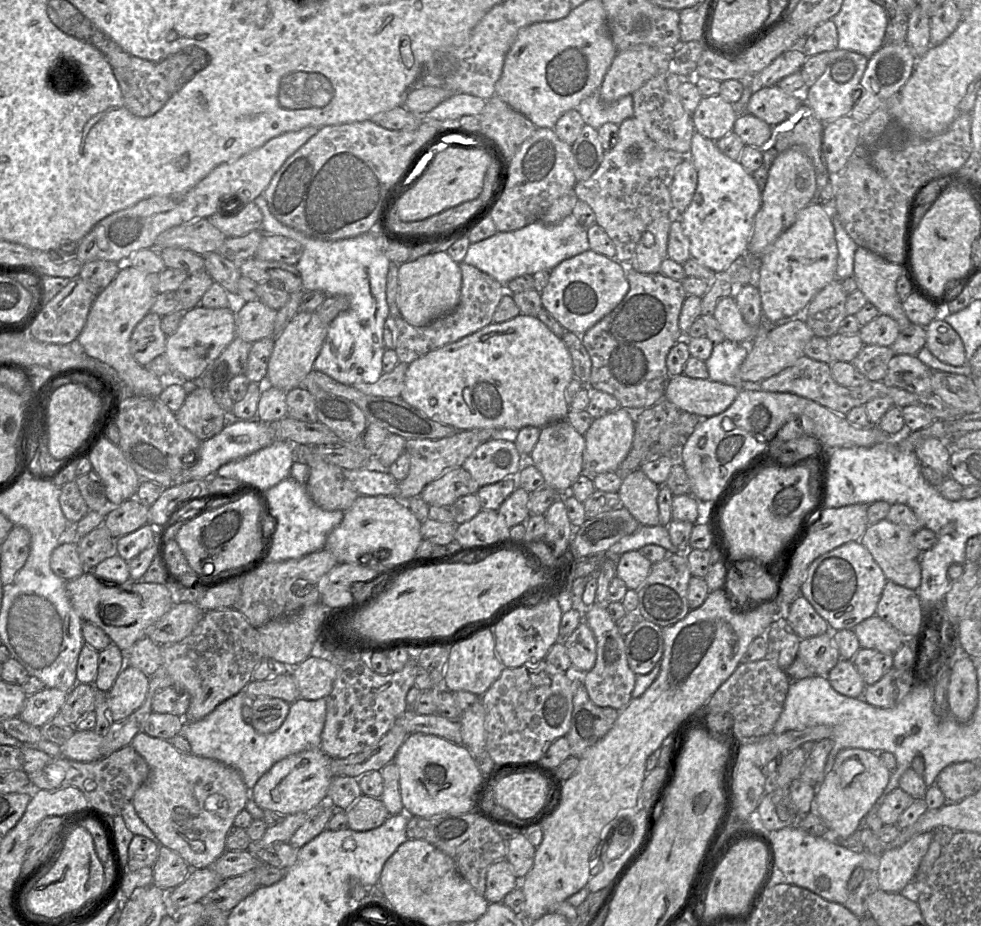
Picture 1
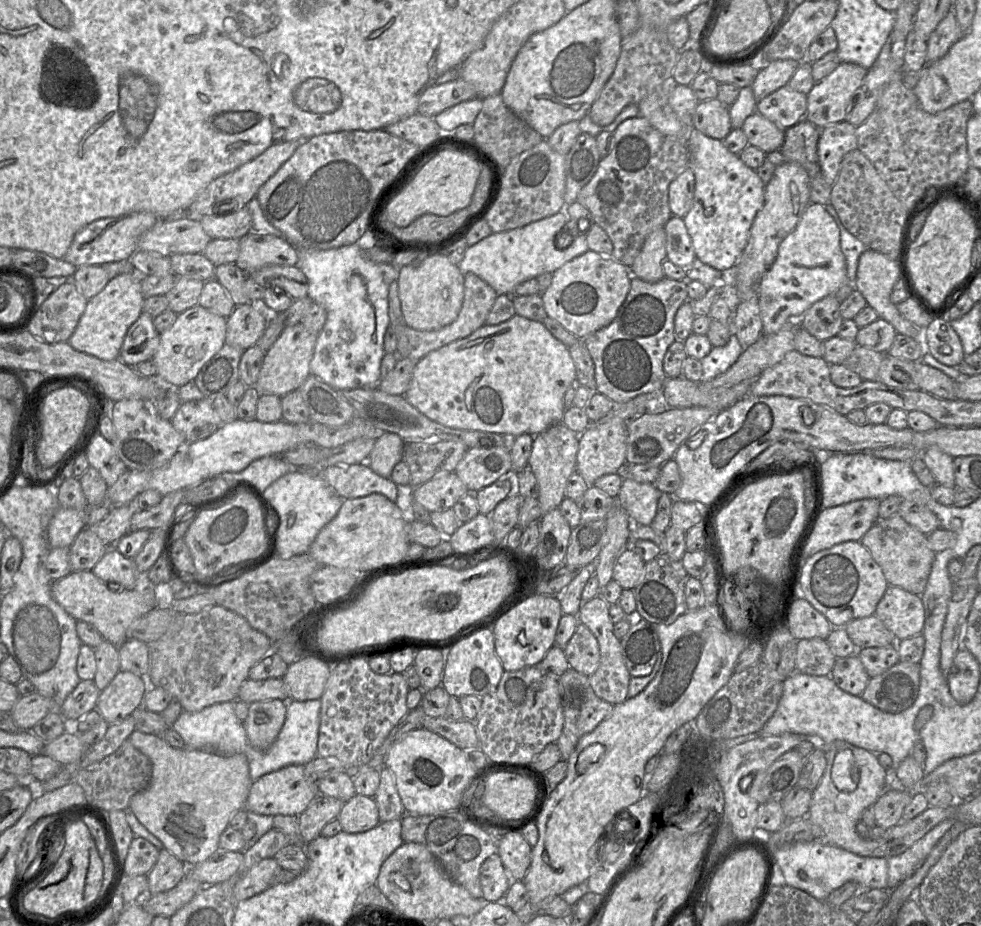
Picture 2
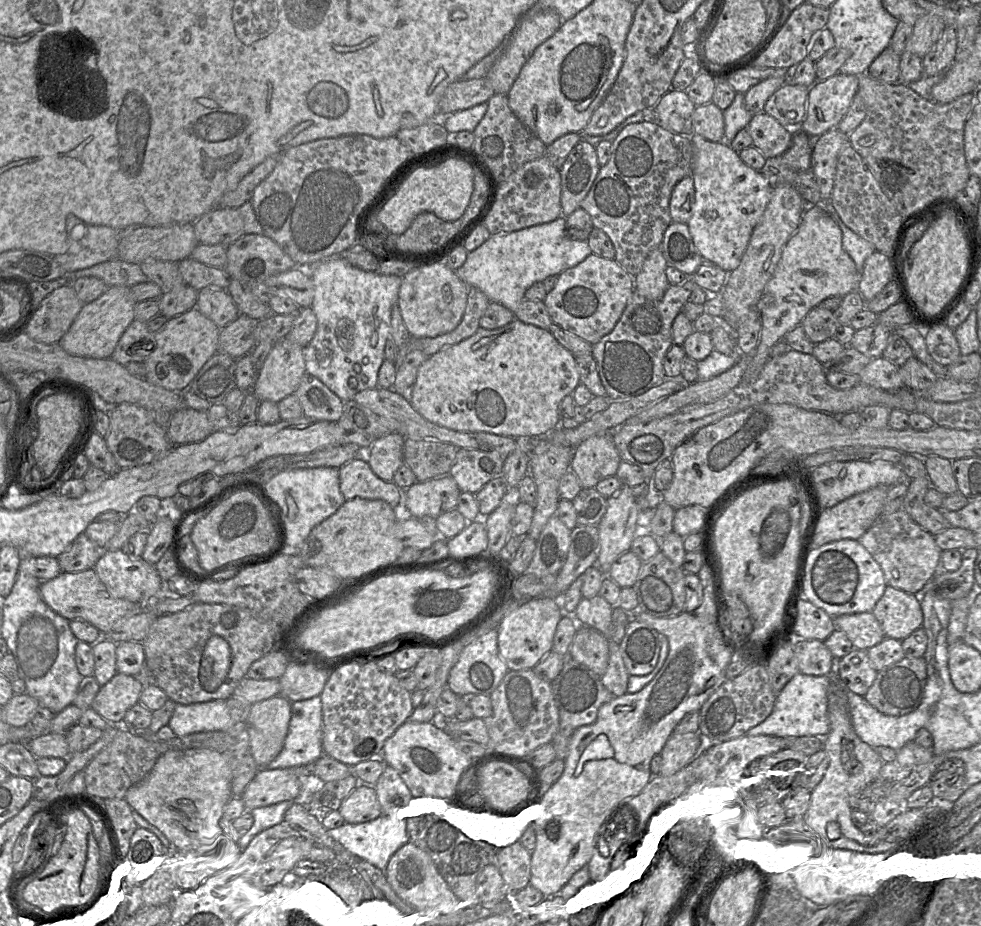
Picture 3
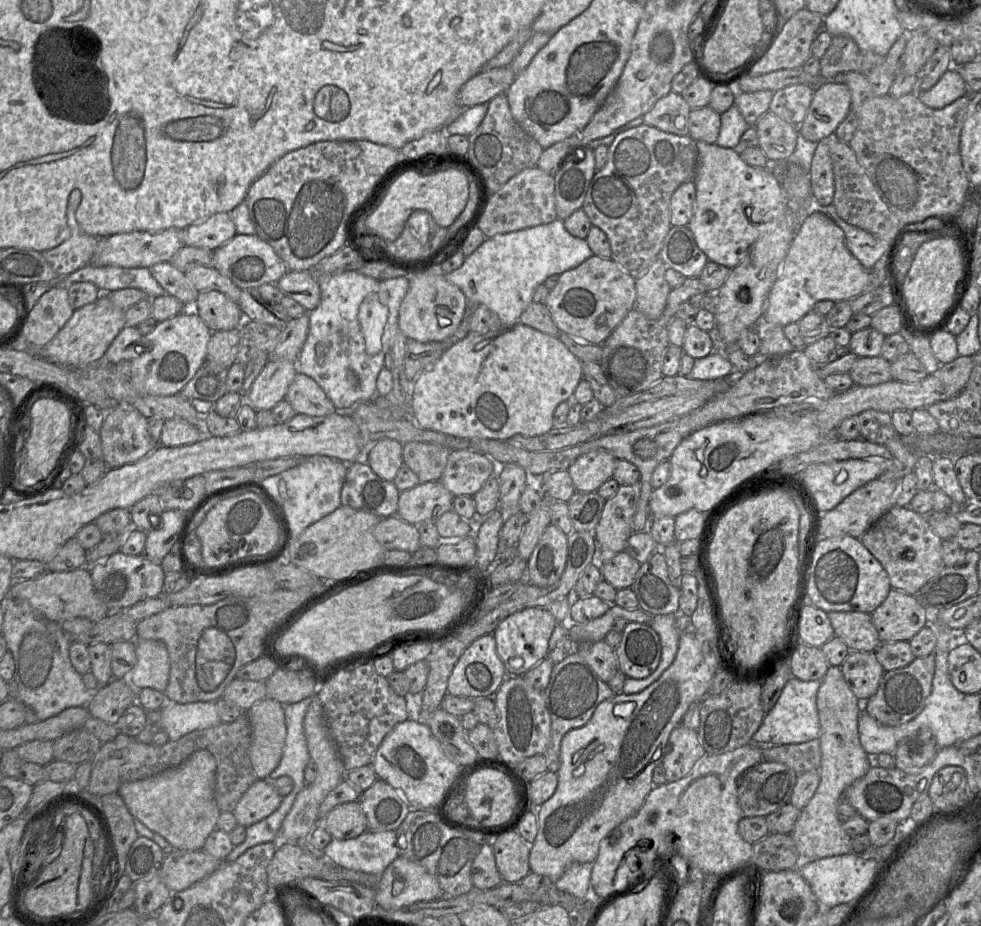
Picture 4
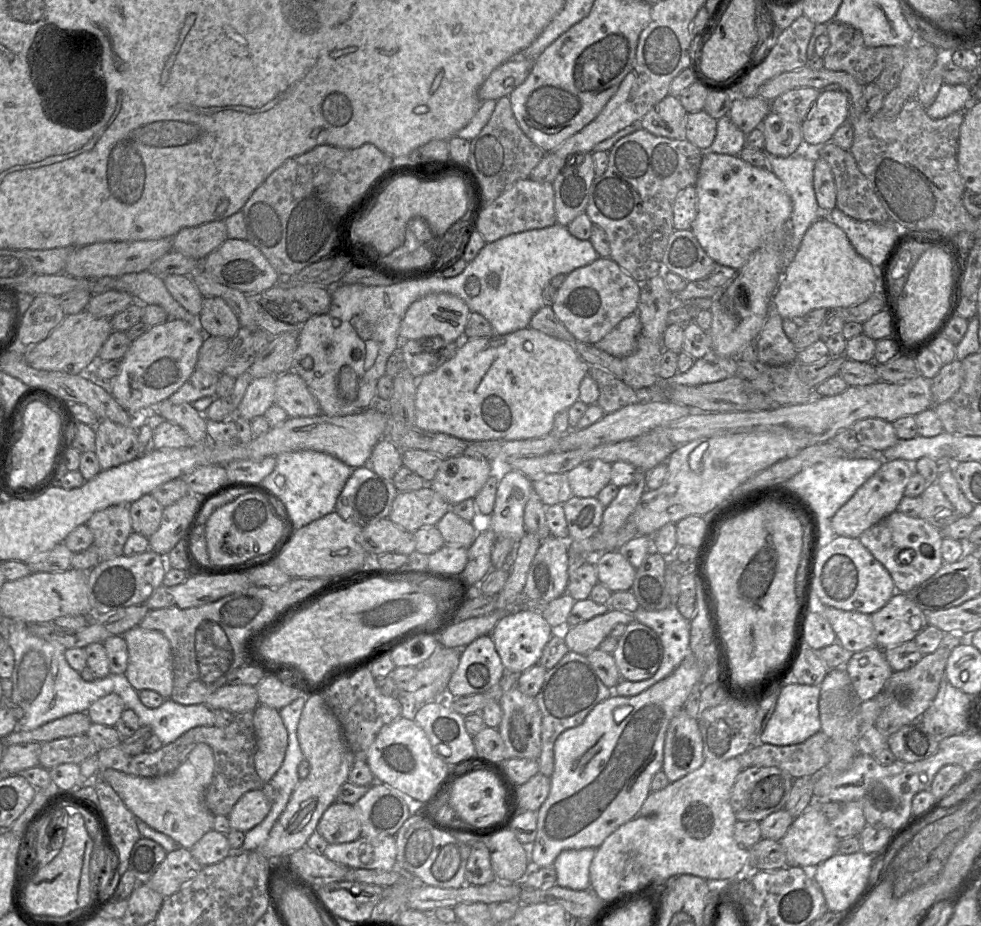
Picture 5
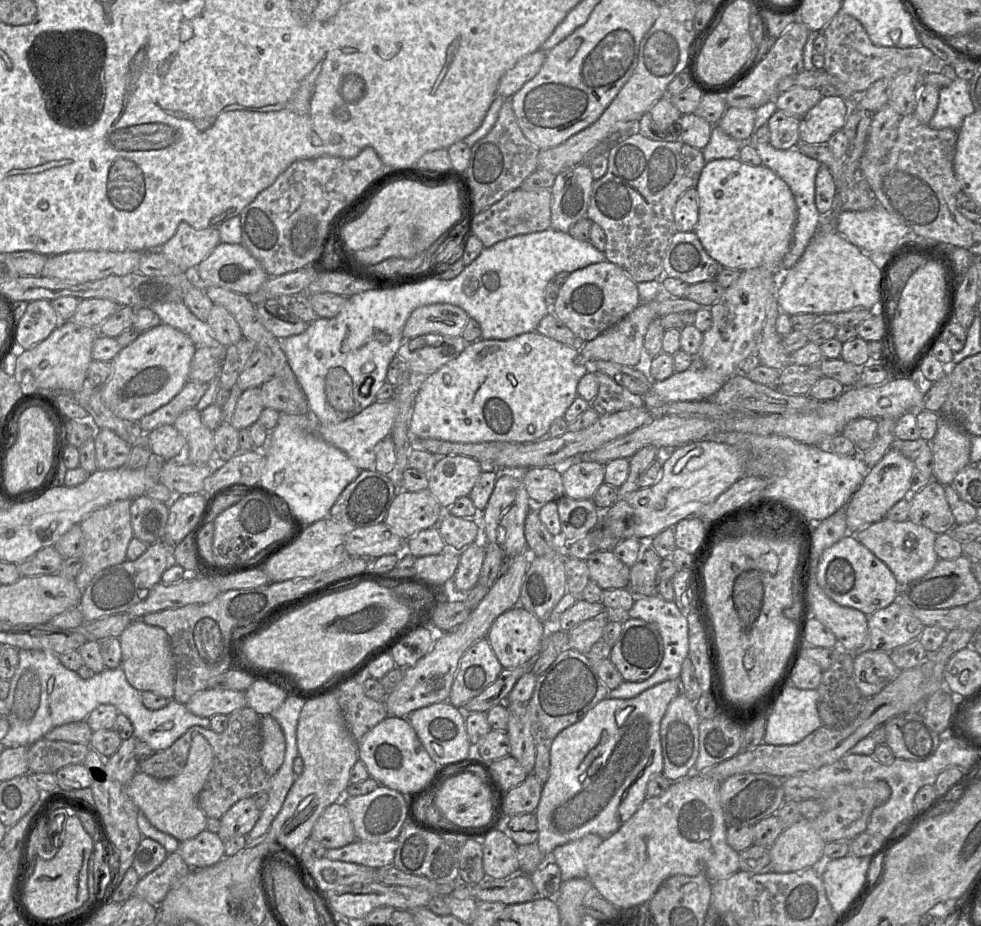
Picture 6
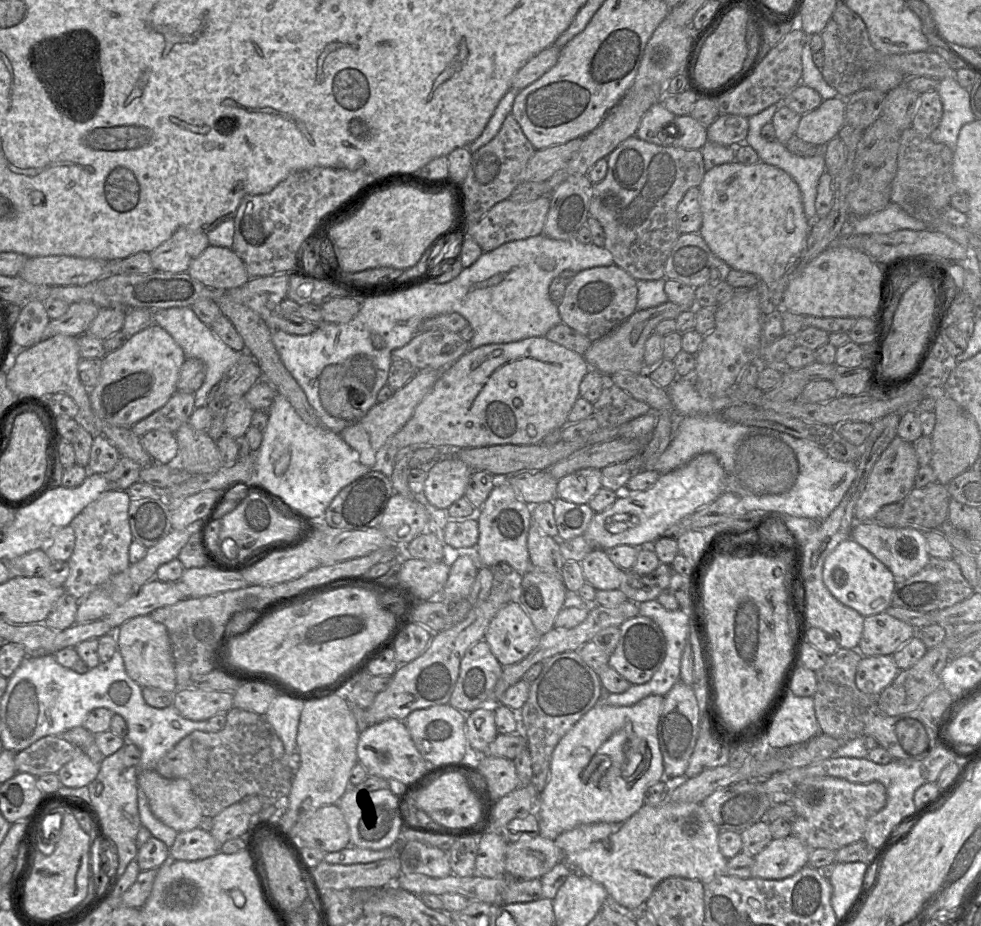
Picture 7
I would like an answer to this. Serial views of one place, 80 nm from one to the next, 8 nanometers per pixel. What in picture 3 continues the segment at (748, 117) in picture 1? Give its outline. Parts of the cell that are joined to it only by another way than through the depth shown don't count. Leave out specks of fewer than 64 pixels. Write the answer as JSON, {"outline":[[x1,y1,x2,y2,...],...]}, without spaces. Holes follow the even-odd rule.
{"outline":[[765,112,752,117,746,127,753,145,765,158,774,158,785,153,792,143,792,130,782,126]]}

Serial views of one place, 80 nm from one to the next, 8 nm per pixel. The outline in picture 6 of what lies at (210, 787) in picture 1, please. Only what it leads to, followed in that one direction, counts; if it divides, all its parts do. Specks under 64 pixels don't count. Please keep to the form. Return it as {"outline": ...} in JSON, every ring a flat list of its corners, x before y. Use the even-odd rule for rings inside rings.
{"outline":[[202,735,193,737,187,762,182,771,169,779,156,779,137,771,126,787,126,794,159,831,179,842,196,837,206,830,207,816,198,804,201,792,213,765,213,749]]}

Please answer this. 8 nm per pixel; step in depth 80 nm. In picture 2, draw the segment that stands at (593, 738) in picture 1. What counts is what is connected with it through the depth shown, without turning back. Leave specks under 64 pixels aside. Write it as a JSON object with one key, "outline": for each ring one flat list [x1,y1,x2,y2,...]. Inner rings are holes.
{"outline":[[570,667,559,677,559,693,564,713,564,726,556,743,561,752,561,759,567,761,579,739,583,735,592,732,600,722,609,717,614,705,602,700,595,694,589,683,589,676]]}

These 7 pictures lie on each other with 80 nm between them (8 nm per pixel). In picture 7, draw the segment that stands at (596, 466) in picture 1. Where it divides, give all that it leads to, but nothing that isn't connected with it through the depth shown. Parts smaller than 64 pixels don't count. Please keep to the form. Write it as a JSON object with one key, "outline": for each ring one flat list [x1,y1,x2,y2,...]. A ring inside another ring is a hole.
{"outline":[[583,468,558,480,557,495,568,502,588,504,601,485,602,472,597,468]]}

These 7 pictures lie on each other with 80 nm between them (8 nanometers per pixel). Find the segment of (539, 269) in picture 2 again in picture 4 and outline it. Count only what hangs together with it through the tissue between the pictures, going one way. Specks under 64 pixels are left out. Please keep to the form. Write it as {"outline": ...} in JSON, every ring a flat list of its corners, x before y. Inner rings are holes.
{"outline":[[556,220,522,230,497,234,487,238,471,255,467,256,463,265,445,277,458,286,465,294,470,305,484,305,494,311,503,323,503,327,511,327,520,322,523,311,533,302,535,289,551,275,560,275,576,268,593,255,587,241,571,235,564,226,564,220]]}

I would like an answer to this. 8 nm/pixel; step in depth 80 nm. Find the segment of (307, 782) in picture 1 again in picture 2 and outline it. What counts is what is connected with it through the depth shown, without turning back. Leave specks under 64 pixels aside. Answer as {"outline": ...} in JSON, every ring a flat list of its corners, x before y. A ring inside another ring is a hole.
{"outline":[[289,765,269,772,256,781,252,781,245,809,247,812,271,816,281,814,298,817,318,795,316,781,305,774,304,765]]}

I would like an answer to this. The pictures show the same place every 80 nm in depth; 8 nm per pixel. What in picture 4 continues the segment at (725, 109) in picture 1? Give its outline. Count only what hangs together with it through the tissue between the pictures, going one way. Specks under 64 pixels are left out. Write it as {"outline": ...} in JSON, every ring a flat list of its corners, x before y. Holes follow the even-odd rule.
{"outline":[[709,105,692,109,689,116,689,136,695,141,713,144,721,127,721,114]]}

